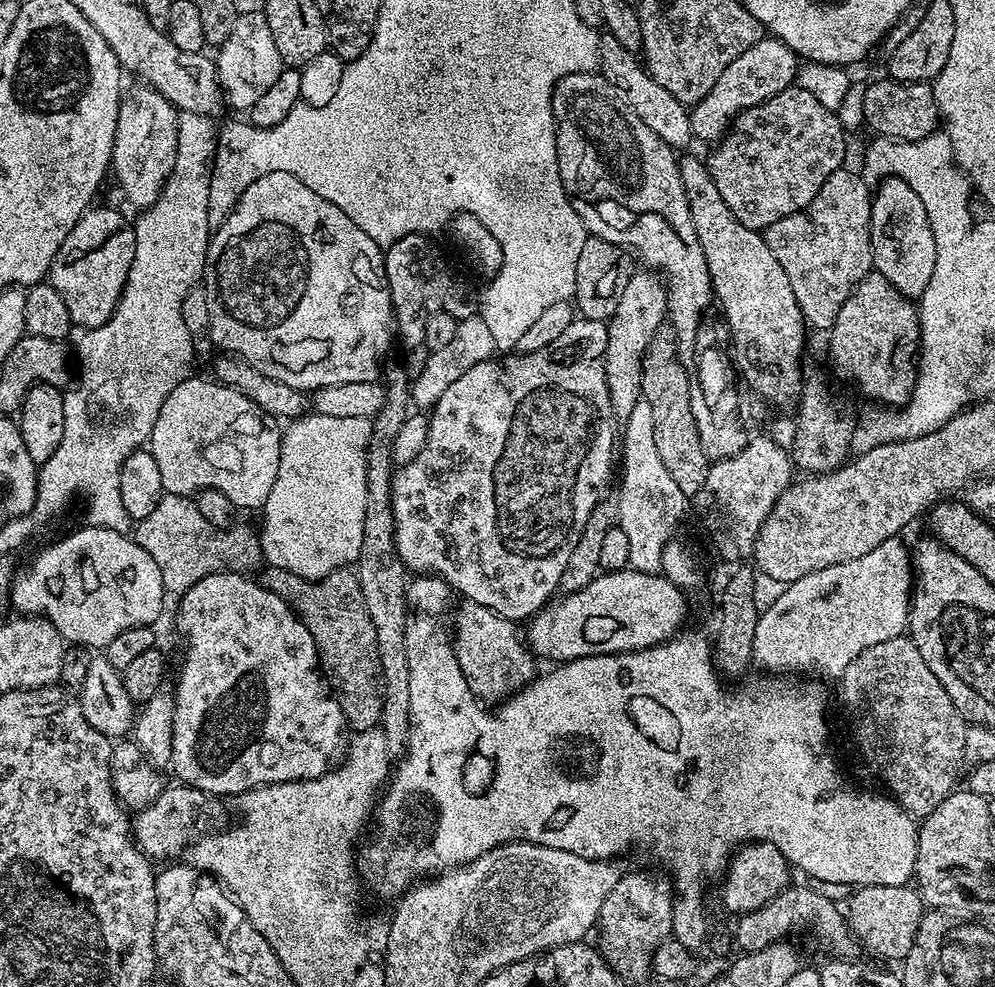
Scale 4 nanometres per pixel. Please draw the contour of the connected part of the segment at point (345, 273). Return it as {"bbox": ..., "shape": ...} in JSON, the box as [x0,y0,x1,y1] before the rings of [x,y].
{"bbox":[202,170,394,390],"shape":[[[274,170],[270,174],[262,174],[240,196],[240,201],[230,210],[230,214],[212,233],[208,242],[208,253],[204,259],[204,275],[202,287],[206,306],[210,310],[210,334],[212,343],[217,349],[244,360],[254,370],[266,374],[266,378],[274,378],[286,386],[297,390],[315,390],[322,386],[338,386],[342,382],[370,382],[381,375],[382,365],[389,355],[388,343],[394,340],[394,320],[392,324],[393,289],[388,287],[388,279],[384,273],[384,252],[379,244],[366,234],[366,230],[358,230],[334,202],[314,194],[310,186],[306,186],[297,176],[282,170]]]}

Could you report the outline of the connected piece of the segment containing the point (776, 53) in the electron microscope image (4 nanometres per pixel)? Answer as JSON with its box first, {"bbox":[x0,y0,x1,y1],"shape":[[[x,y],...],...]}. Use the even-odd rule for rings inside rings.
{"bbox":[691,38,798,142],"shape":[[[765,38],[750,50],[738,54],[726,70],[722,70],[722,78],[714,82],[714,90],[706,94],[697,104],[691,105],[692,135],[697,141],[712,140],[716,142],[728,131],[733,120],[748,108],[766,102],[774,94],[793,87],[798,71],[798,57],[784,45],[781,40]]]}

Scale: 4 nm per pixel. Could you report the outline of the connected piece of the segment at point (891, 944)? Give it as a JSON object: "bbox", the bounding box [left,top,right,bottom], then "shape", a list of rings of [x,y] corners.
{"bbox":[846,884,926,961],"shape":[[[866,884],[855,889],[852,901],[846,907],[846,919],[852,935],[856,937],[861,945],[864,944],[876,956],[885,956],[888,960],[903,961],[908,955],[910,946],[914,946],[914,938],[918,934],[918,926],[922,922],[926,911],[923,896],[915,887],[908,884],[898,886],[882,886],[881,884]]]}

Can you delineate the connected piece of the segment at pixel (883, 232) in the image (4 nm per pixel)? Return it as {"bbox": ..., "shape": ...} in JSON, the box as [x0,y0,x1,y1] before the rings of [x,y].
{"bbox":[872,179,936,298],"shape":[[[885,179],[879,188],[872,198],[872,263],[875,271],[885,276],[903,296],[919,298],[926,286],[930,286],[936,257],[926,206],[901,180]]]}

